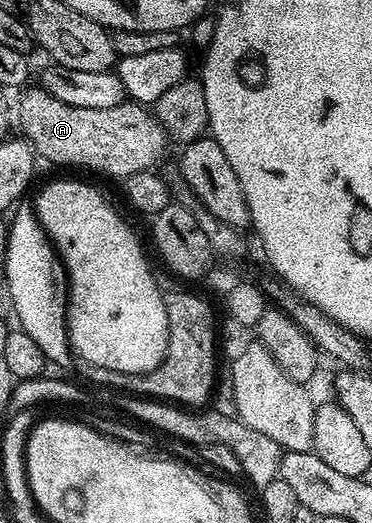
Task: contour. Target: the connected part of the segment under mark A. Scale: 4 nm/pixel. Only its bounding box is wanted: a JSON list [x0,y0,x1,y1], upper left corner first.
[17,88,169,179]

